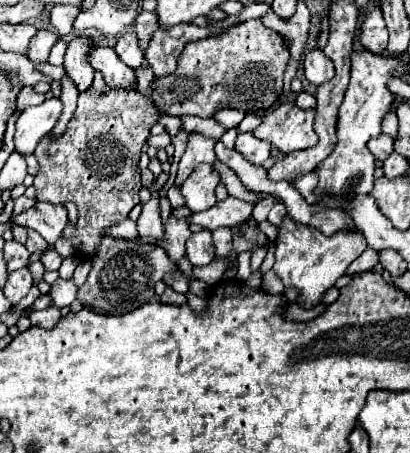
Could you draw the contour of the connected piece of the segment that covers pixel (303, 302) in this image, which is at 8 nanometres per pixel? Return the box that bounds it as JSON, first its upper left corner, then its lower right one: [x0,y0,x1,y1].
[272,217,366,309]

